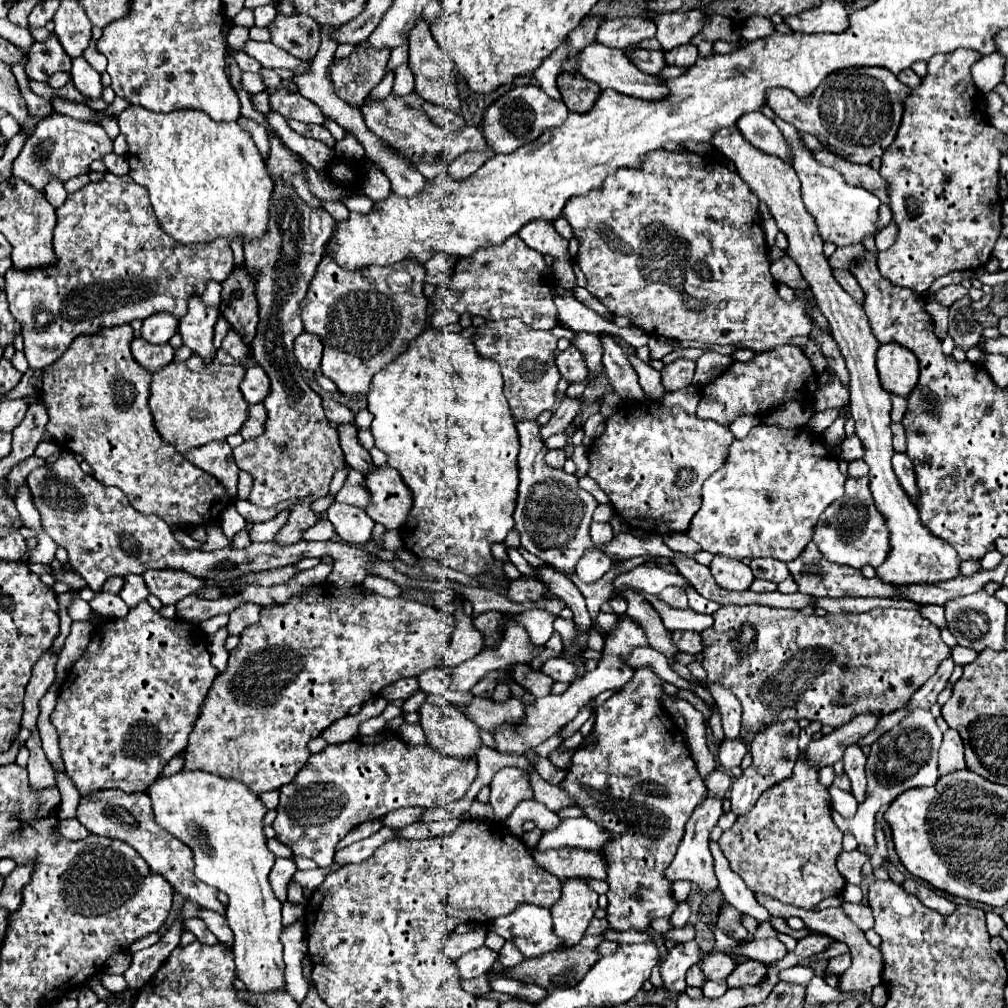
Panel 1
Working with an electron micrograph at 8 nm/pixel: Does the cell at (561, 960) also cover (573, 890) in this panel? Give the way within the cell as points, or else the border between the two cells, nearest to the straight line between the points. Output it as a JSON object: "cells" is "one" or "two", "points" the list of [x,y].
{"cells":"two","points":[[562,947],[569,949],[573,948],[576,943],[579,943],[582,937],[584,937],[590,921],[595,916]]}

